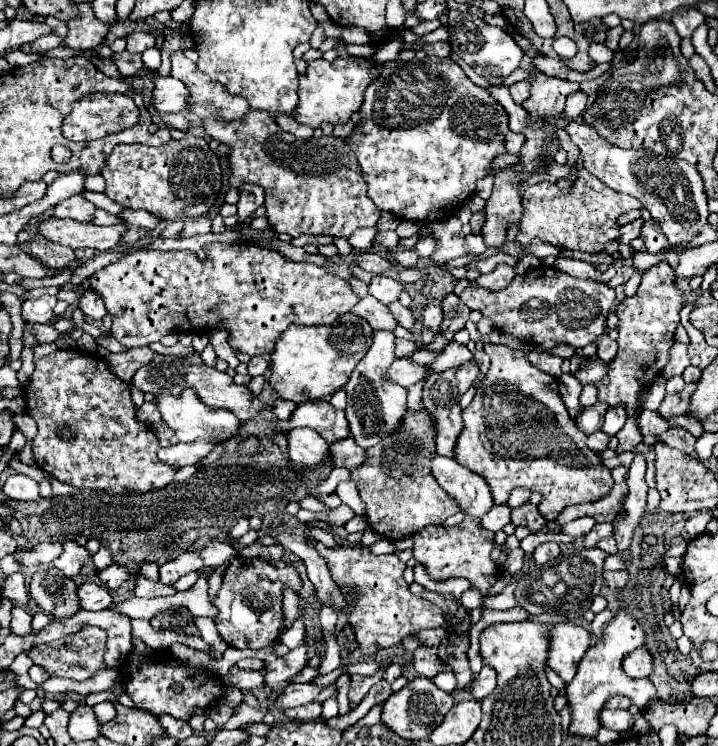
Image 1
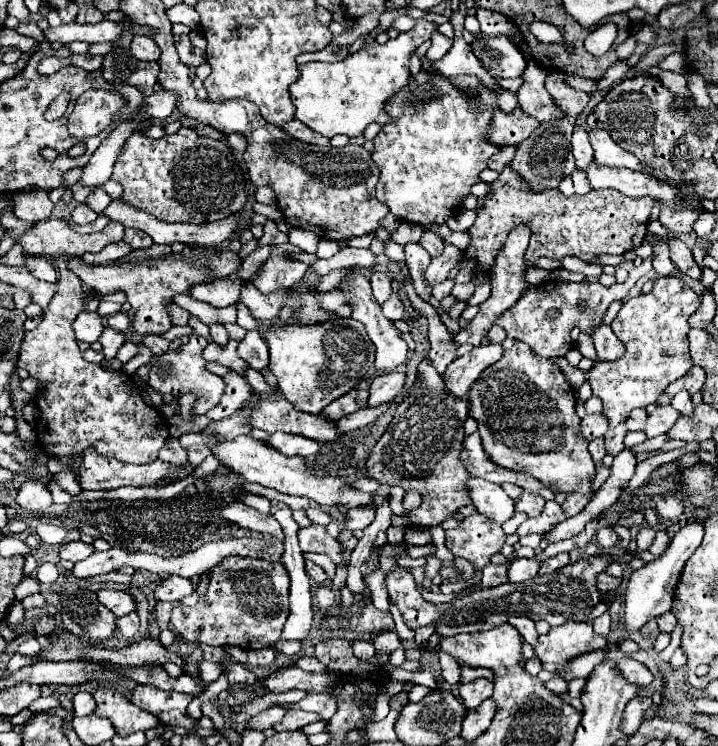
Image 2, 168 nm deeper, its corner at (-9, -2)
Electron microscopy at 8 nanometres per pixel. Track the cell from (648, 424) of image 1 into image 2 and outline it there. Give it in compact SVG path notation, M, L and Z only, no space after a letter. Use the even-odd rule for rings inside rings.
M639 408L639 410L631 410L631 414L627 414L625 426L627 426L629 430L643 430L645 420L647 420L647 412L645 412L643 408Z

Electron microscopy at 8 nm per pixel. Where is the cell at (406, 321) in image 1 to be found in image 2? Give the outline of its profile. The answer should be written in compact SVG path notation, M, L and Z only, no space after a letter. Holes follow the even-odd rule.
M393 292L391 298L383 304L383 314L385 314L389 320L401 320L401 318L403 318L403 304L401 304L397 292Z

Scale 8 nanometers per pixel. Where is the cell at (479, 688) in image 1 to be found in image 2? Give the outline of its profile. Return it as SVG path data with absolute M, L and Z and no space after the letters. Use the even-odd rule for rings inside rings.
M479 678L475 682L459 686L459 696L461 696L467 710L477 708L483 700L491 698L491 694L493 694L493 682L485 680L485 678Z

